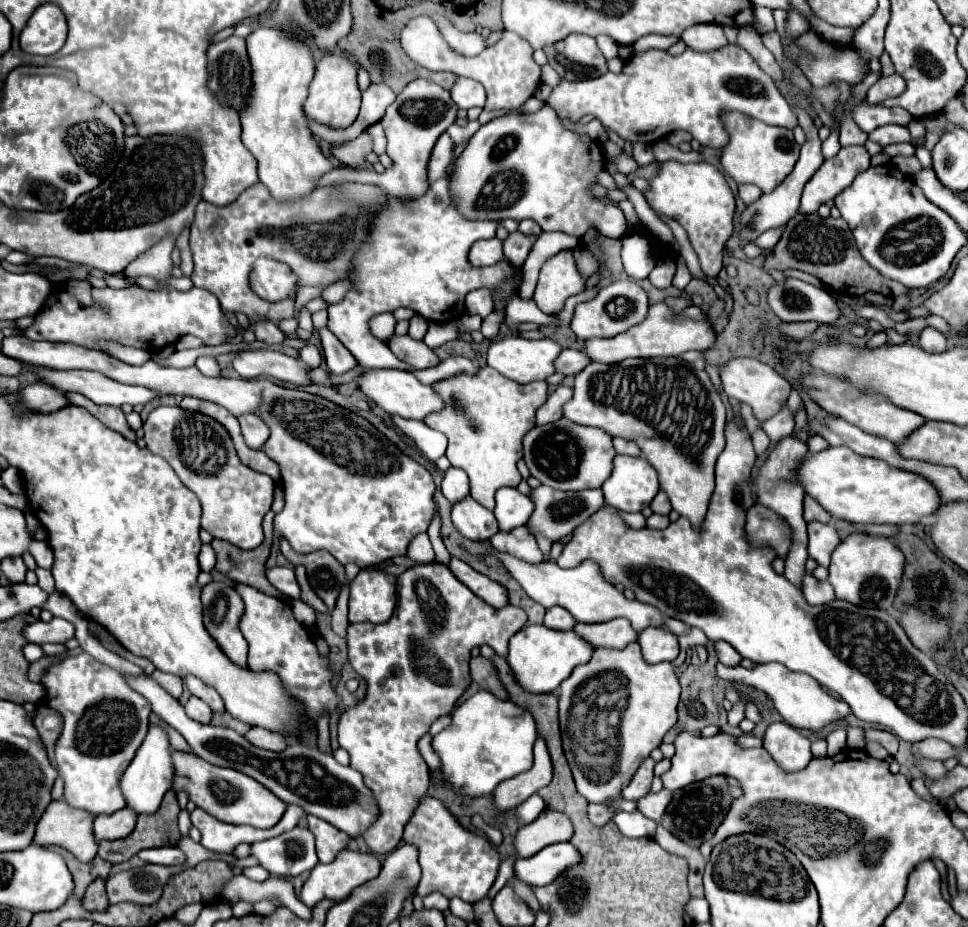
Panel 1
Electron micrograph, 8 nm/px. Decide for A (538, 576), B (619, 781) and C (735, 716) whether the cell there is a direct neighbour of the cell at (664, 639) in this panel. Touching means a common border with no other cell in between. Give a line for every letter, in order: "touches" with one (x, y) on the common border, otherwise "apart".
A: touches (651, 626)
B: touches (646, 661)
C: apart

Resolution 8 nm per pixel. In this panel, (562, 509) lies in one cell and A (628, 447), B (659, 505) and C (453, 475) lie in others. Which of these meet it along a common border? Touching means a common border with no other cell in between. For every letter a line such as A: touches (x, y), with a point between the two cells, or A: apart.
A: apart
B: apart
C: apart

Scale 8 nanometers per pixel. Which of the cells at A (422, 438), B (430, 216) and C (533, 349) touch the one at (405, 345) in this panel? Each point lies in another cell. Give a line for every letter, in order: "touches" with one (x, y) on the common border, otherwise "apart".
A: apart
B: touches (398, 357)
C: apart

